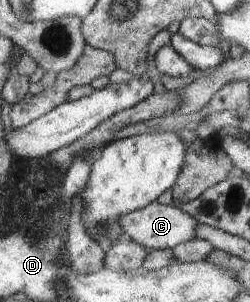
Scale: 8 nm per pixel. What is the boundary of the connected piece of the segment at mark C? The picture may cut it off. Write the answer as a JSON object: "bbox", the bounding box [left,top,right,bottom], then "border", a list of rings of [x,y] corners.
{"bbox":[121,202,201,251],"border":[[[154,202],[137,213],[122,216],[121,222],[126,228],[127,237],[146,246],[150,251],[173,250],[179,245],[198,239],[201,225],[196,217],[184,211],[176,203],[166,205],[159,202]]]}

